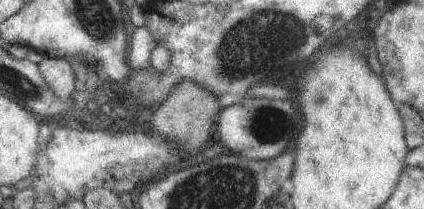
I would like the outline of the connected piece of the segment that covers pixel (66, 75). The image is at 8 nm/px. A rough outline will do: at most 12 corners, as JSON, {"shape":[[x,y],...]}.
{"shape":[[44,57],[39,75],[57,97],[69,97],[76,78],[65,59]]}

